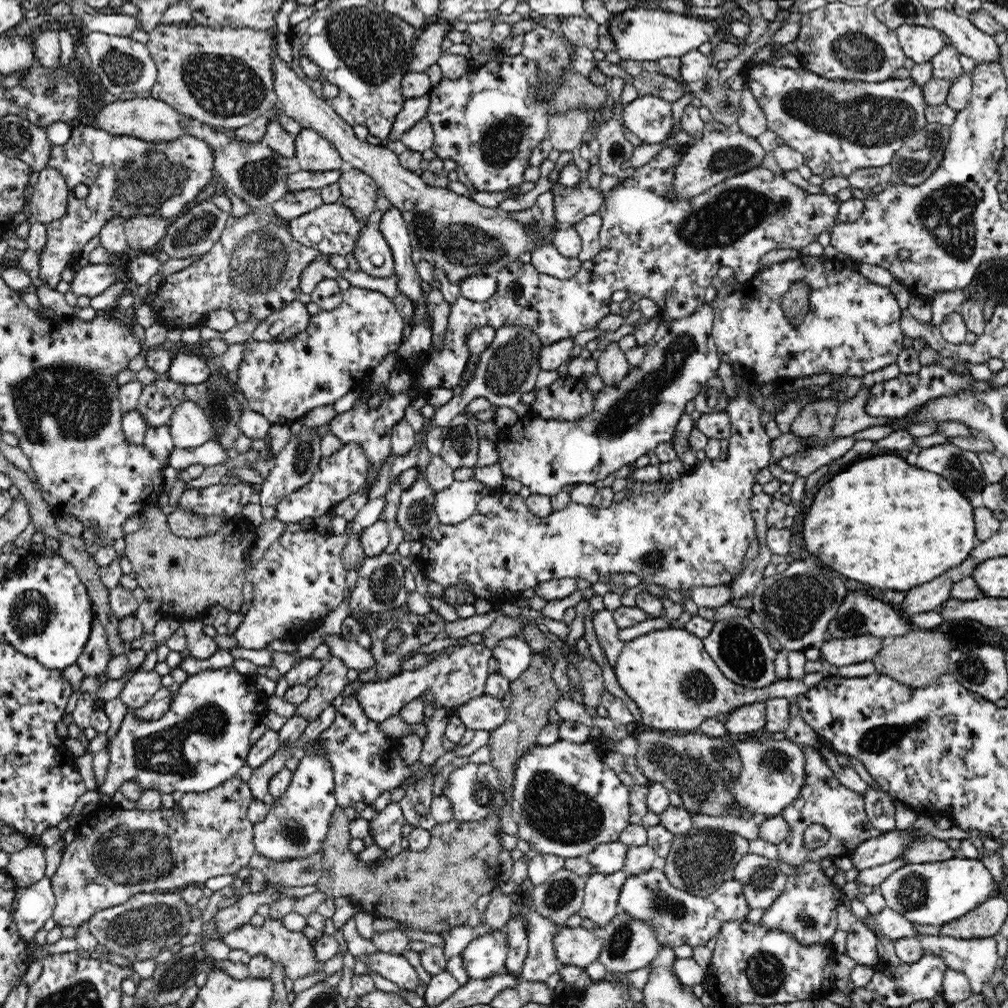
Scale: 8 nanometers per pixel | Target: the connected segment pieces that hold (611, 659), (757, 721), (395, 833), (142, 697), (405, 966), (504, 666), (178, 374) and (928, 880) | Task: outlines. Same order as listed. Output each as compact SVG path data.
M606 608L600 610L600 612L595 612L593 615L594 629L598 636L598 641L608 663L614 670L618 656L620 656L620 652L622 652L622 648L625 646L619 638L620 628L614 621L613 612Z
M764 701L740 706L732 710L725 724L727 736L752 737L760 732L766 723Z
M392 801L376 817L368 820L369 834L372 836L374 844L379 849L386 851L399 841L400 829L406 822L400 803Z
M152 669L151 671L138 671L126 682L119 693L119 697L130 710L140 709L162 687L162 676Z
M378 951L361 956L361 959L367 963L370 970L380 974L386 980L390 980L399 989L407 992L419 991L418 973L403 955Z
M521 636L500 640L491 652L500 663L498 672L509 681L516 680L531 666L533 652Z
M177 353L172 356L166 374L173 383L199 384L211 376L210 364L198 355Z
M950 858L925 864L908 863L899 867L879 884L886 907L904 915L911 923L942 926L964 916L991 897L995 880L981 860Z

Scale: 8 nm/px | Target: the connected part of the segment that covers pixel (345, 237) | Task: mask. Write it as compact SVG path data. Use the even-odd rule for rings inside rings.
M340 203L323 204L287 222L290 235L298 243L318 250L322 256L340 254L346 257L355 248L357 233L366 226L366 222L357 221L352 211ZM310 226L320 228L322 238L318 242L312 242L306 236Z

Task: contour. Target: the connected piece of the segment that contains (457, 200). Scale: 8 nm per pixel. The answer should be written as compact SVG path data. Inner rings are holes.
M272 52L270 54L270 57L272 57L272 75L274 75L274 90L276 92L276 95L278 97L278 103L275 106L276 110L280 111L284 115L288 116L289 118L292 118L296 120L303 128L310 128L313 130L316 130L320 136L326 138L326 140L330 140L332 144L334 144L334 147L338 150L338 153L340 154L340 157L343 159L344 164L347 168L351 169L358 169L362 170L364 173L368 174L374 181L376 181L376 185L380 187L380 191L382 192L382 195L388 198L388 200L391 202L392 207L396 207L400 213L402 213L402 218L404 219L404 222L407 225L408 231L411 235L411 242L412 247L414 251L420 251L422 253L421 258L424 260L427 260L430 264L432 264L433 267L433 274L442 273L445 275L448 281L450 281L453 284L460 284L463 280L466 280L467 278L470 278L470 276L491 276L491 277L497 277L499 275L499 272L505 267L508 266L511 262L516 262L518 259L520 259L520 255L525 253L531 253L534 252L537 248L542 248L542 246L548 246L548 244L554 244L554 236L560 232L560 230L564 230L565 228L572 228L568 227L566 224L566 227L564 224L560 224L559 222L555 222L552 224L553 226L548 226L544 221L539 221L535 223L522 223L520 221L517 221L516 219L513 219L510 216L511 212L504 211L500 207L494 207L494 208L486 208L485 206L480 206L477 202L474 202L474 199L469 199L466 196L458 195L451 191L450 189L446 188L436 188L434 186L429 186L422 180L420 176L420 172L412 172L410 170L404 169L399 162L399 156L396 155L392 150L389 150L388 148L382 148L380 145L378 146L372 146L372 144L368 144L366 141L359 140L354 135L354 130L352 127L350 127L344 120L340 119L340 116L336 115L336 112L325 102L324 98L318 97L312 89L298 76L297 72L294 72L294 69L291 67L290 64L286 63L283 58L279 57L276 52Z

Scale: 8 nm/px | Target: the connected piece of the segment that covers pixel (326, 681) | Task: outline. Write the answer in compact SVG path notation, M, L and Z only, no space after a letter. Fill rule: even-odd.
M329 657L324 661L321 671L315 676L315 686L309 689L306 700L296 705L296 715L310 722L323 714L324 708L328 708L350 683L346 671L347 667L340 658Z

